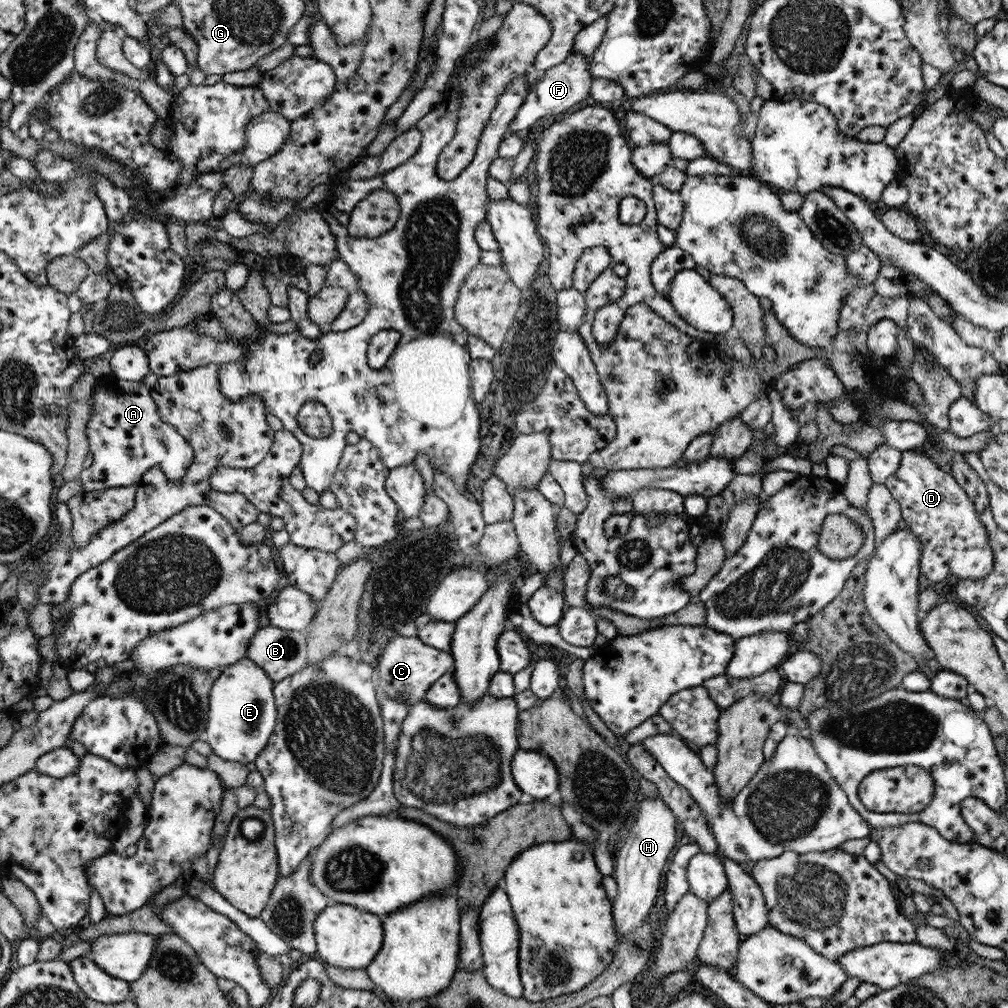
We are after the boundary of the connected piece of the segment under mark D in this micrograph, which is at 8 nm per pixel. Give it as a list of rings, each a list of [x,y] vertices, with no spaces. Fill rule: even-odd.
[[[923,451],[901,452],[898,471],[886,479],[885,488],[898,501],[908,529],[922,543],[920,573],[930,584],[951,575],[958,580],[980,580],[990,574],[994,555],[974,505],[956,479],[940,470]]]

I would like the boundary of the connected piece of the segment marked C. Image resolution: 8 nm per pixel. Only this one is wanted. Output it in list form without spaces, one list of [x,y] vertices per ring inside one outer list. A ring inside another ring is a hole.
[[[398,634],[388,641],[375,665],[380,669],[380,686],[385,695],[407,704],[410,708],[423,700],[432,684],[442,675],[453,670],[453,656],[450,652],[439,651],[424,644],[417,636],[406,637]]]

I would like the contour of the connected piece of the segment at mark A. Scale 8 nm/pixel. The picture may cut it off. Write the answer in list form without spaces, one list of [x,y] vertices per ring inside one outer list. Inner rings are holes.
[[[112,372],[97,380],[93,404],[94,415],[90,417],[85,430],[94,461],[88,469],[82,470],[80,479],[82,491],[105,492],[107,489],[135,486],[153,467],[164,470],[165,474],[168,466],[170,470],[178,470],[178,478],[183,478],[188,471],[188,464],[193,464],[193,448],[185,440],[185,436],[178,434],[177,429],[166,424],[162,419],[152,392],[148,392],[148,387],[142,381],[122,380]]]

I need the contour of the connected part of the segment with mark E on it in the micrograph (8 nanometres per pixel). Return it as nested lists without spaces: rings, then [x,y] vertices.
[[[247,656],[237,663],[224,667],[209,695],[209,720],[203,738],[212,747],[212,752],[223,759],[244,763],[253,762],[257,754],[266,746],[274,732],[277,721],[277,709],[273,695],[273,680]]]

